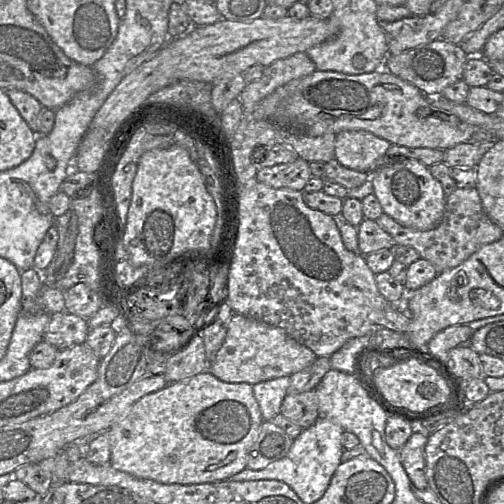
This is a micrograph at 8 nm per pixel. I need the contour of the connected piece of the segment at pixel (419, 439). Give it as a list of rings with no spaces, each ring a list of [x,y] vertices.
[[[414,431],[406,444],[399,450],[401,463],[410,480],[419,490],[429,489],[425,462],[427,441],[428,436]]]

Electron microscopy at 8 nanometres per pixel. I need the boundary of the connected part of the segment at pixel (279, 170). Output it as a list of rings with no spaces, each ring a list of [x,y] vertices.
[[[298,157],[295,161],[258,170],[257,181],[274,189],[290,188],[303,191],[312,177],[309,162]]]

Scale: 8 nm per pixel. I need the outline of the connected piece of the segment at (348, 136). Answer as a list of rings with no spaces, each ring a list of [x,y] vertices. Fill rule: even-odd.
[[[363,130],[342,131],[336,134],[335,138],[335,159],[344,167],[349,169],[374,173],[381,166],[392,163],[398,159],[390,159],[387,152],[391,143],[370,132]]]

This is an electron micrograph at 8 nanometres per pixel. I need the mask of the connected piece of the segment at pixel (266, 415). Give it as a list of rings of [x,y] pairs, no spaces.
[[[290,376],[275,378],[253,385],[254,396],[264,421],[271,421],[280,413],[281,405],[288,394]]]

